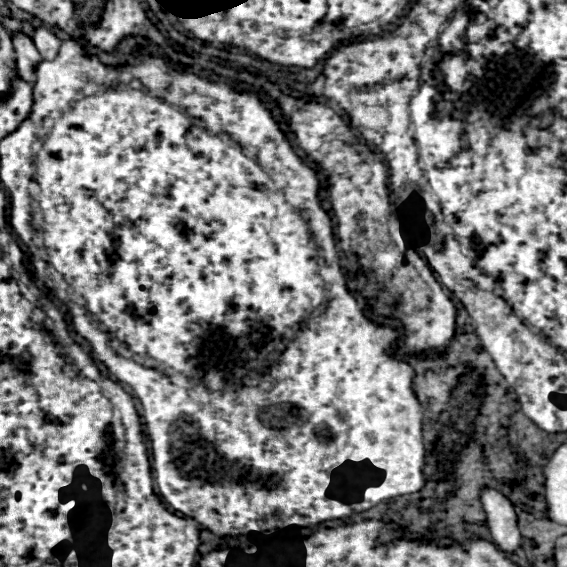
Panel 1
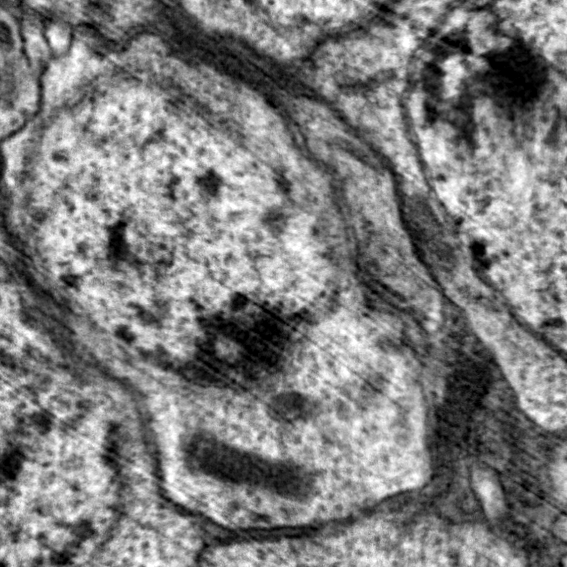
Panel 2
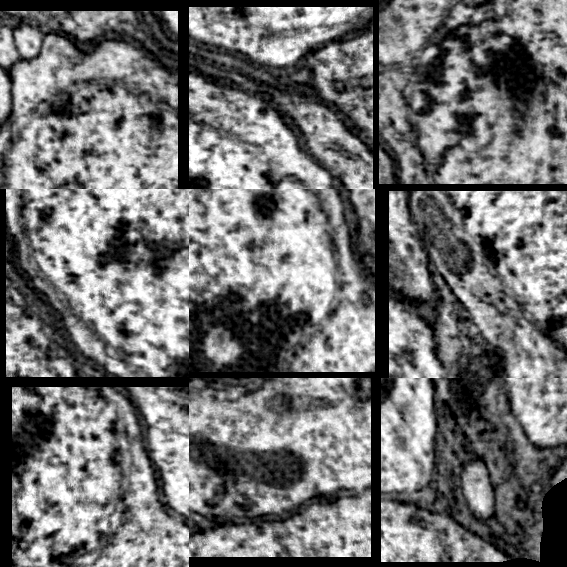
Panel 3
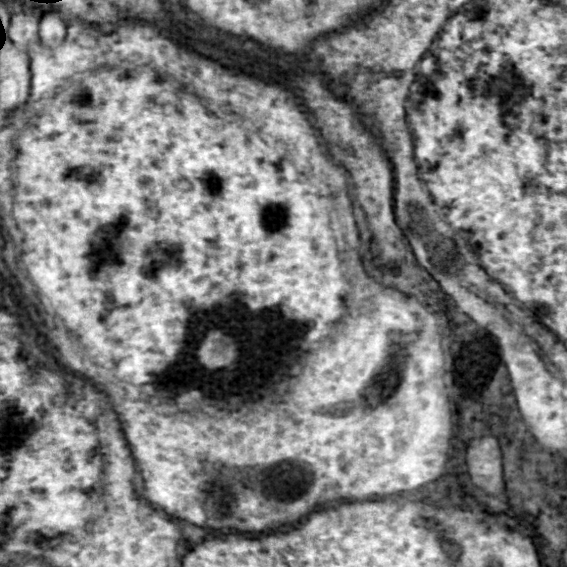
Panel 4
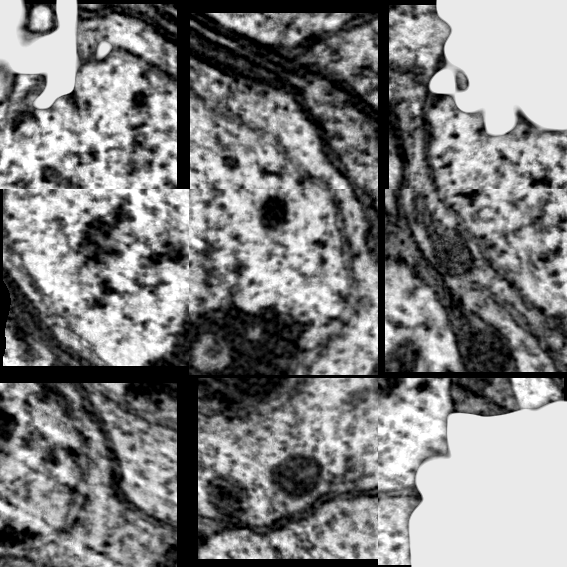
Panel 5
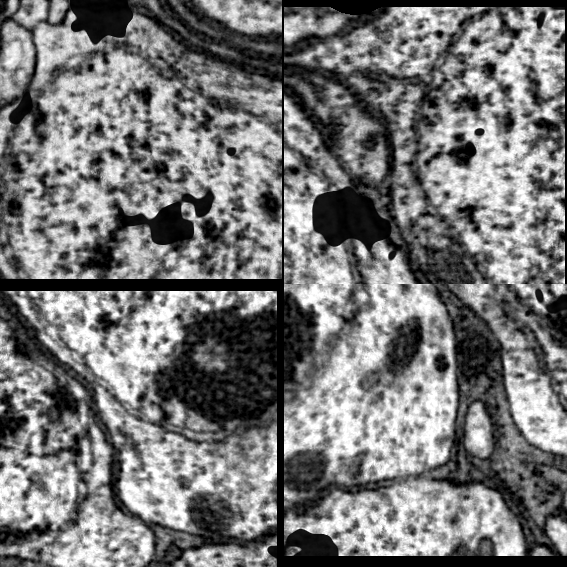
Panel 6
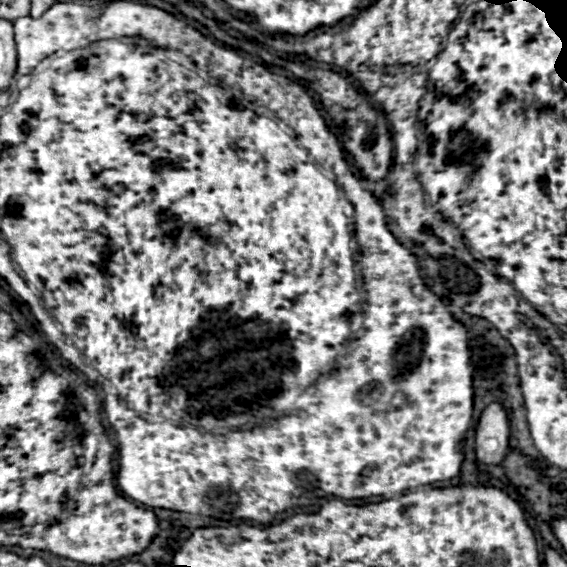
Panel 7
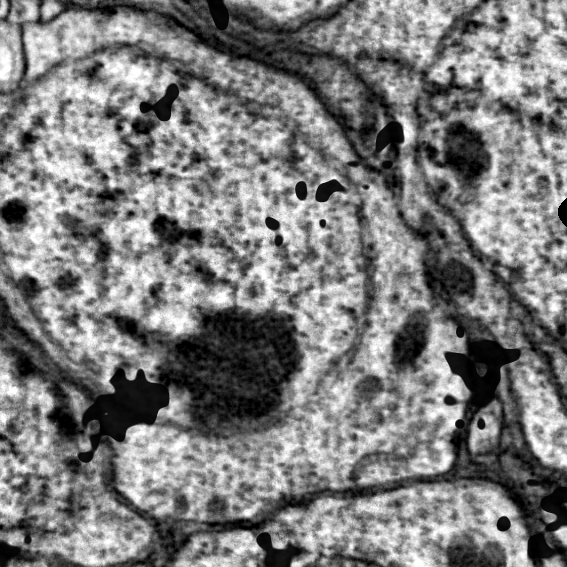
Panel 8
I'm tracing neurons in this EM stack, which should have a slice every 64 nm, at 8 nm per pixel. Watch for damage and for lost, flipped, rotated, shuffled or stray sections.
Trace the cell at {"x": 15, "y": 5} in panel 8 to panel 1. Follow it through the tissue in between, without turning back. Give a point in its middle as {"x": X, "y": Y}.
{"x": 28, "y": 58}

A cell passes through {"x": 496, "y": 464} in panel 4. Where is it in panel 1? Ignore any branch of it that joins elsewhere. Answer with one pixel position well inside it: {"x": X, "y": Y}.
{"x": 502, "y": 521}

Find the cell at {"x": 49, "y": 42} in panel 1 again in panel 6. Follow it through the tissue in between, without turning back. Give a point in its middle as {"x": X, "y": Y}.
{"x": 59, "y": 5}

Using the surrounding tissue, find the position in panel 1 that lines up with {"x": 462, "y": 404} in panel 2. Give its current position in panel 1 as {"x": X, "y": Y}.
{"x": 465, "y": 409}

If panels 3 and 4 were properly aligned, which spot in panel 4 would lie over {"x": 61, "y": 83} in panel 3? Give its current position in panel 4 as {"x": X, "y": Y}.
{"x": 82, "y": 75}

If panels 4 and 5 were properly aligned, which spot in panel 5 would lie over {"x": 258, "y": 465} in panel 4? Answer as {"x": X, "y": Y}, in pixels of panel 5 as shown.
{"x": 266, "y": 462}

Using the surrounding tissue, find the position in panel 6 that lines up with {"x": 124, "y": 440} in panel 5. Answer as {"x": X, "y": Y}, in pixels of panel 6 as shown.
{"x": 132, "y": 442}

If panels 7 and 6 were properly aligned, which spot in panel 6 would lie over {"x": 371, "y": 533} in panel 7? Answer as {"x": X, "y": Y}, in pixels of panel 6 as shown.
{"x": 367, "y": 518}

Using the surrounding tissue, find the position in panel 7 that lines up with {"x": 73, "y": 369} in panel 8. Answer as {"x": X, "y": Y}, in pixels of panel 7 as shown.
{"x": 84, "y": 371}

